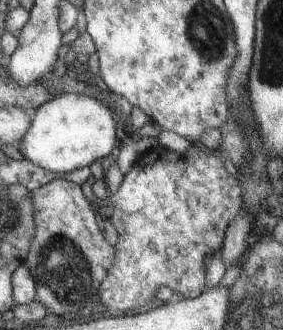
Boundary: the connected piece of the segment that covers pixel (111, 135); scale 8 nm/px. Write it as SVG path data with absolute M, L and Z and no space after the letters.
M62 93L42 103L36 110L26 134L20 139L21 153L35 165L62 174L108 156L120 140L121 127L115 123L110 107L94 96Z

